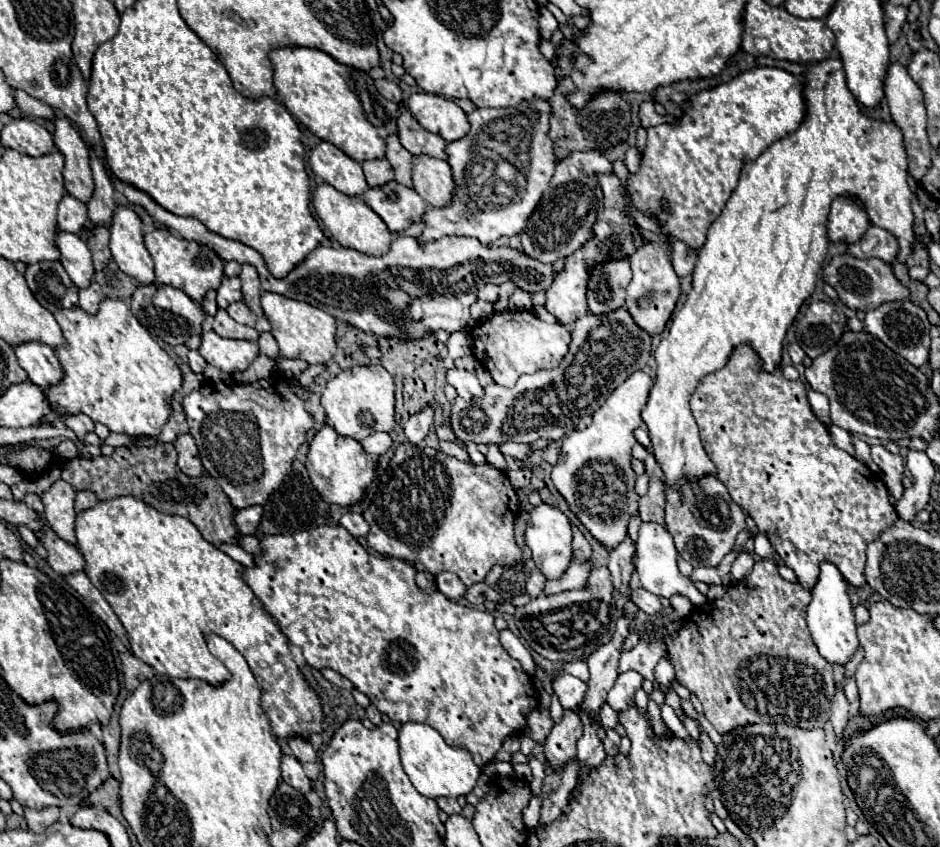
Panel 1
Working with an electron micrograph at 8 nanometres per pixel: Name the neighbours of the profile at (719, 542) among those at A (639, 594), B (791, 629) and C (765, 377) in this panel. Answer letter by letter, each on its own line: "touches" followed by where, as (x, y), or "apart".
A: apart
B: apart
C: touches (729, 493)

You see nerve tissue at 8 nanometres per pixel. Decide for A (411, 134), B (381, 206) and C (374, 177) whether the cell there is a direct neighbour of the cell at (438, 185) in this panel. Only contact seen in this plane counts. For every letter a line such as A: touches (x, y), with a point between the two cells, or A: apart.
A: touches (430, 155)
B: touches (419, 196)
C: apart

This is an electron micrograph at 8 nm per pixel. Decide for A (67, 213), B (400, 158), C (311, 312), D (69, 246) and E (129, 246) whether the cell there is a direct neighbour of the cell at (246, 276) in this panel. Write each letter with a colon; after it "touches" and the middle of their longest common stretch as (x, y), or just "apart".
A: apart
B: apart
C: touches (260, 303)
D: apart
E: apart

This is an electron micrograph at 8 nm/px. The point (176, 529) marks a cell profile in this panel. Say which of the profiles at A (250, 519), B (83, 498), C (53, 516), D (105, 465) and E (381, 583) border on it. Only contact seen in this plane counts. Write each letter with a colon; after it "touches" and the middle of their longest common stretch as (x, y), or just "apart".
A: apart
B: touches (89, 507)
C: touches (74, 528)
D: touches (164, 513)
E: touches (263, 605)

